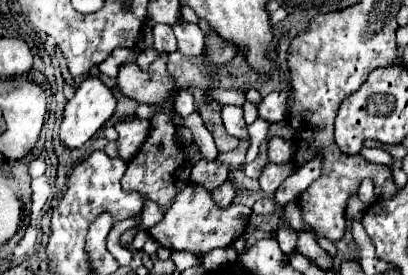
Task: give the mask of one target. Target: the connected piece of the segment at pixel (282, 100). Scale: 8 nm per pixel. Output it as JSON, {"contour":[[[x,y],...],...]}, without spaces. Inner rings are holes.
{"contour":[[[272,92],[258,104],[258,116],[266,122],[280,122],[286,120],[290,106],[288,92]]]}

